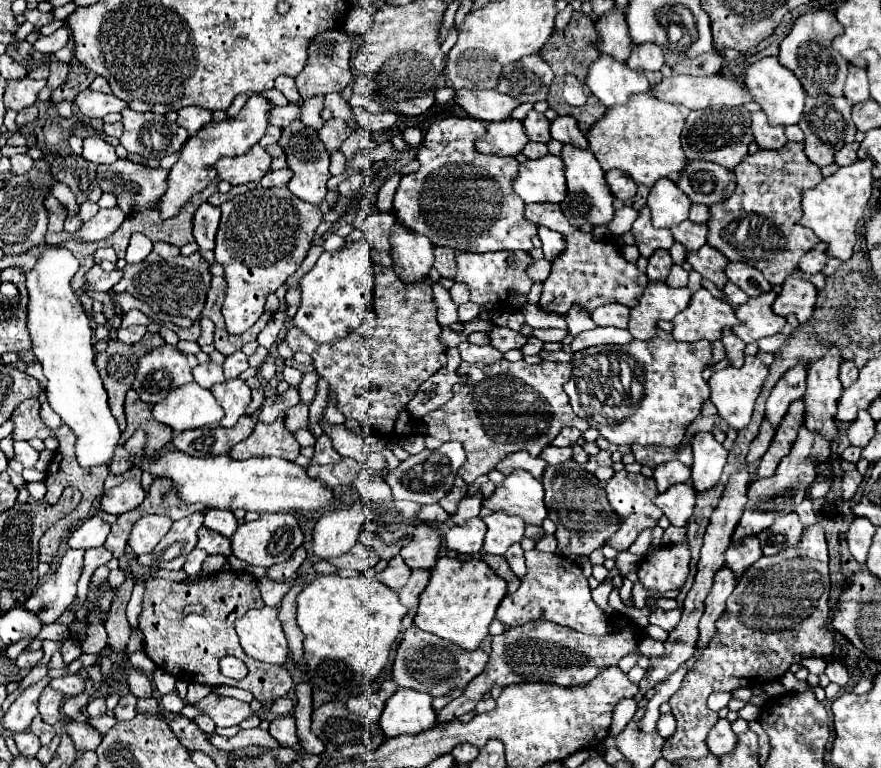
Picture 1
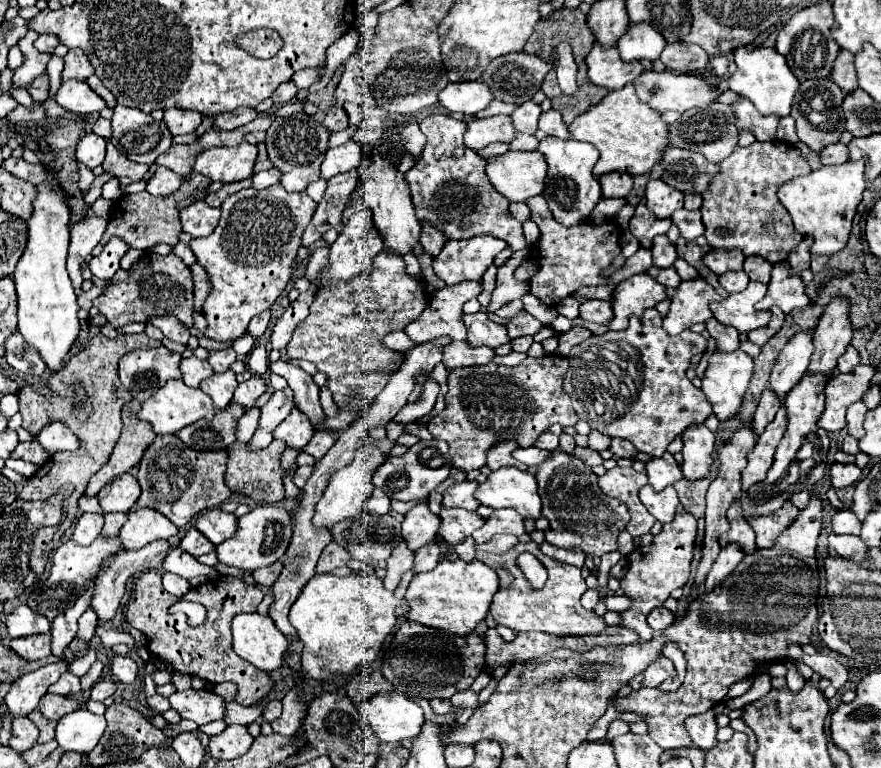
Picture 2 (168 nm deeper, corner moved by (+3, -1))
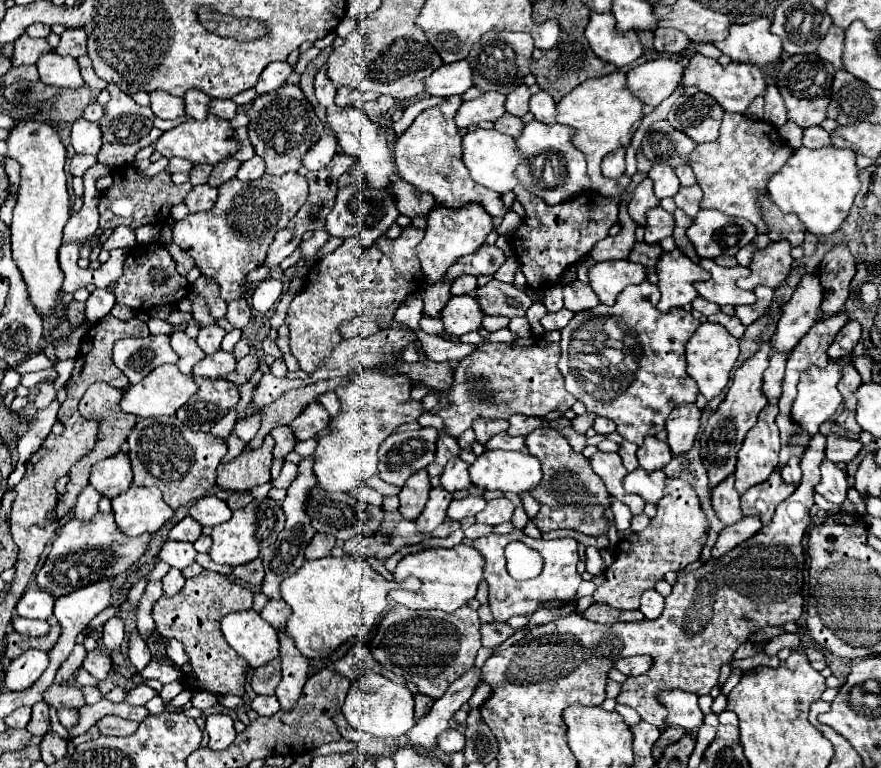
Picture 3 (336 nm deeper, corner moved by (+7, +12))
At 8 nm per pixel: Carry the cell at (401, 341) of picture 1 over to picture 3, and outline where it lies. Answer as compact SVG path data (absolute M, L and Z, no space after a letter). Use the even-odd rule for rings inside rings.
M409 225L403 227L397 239L383 235L371 247L363 247L357 237L349 237L339 249L309 269L307 287L295 295L285 319L289 323L289 349L303 371L315 371L319 363L329 357L333 347L341 341L337 329L343 321L363 315L375 323L391 323L397 307L411 293L421 291L425 277L415 247L423 235L423 229Z

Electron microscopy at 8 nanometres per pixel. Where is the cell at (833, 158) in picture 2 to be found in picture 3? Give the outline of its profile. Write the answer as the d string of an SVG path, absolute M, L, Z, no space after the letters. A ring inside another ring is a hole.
M809 127L809 129L803 129L803 145L809 149L827 147L827 145L831 145L831 137L821 127Z

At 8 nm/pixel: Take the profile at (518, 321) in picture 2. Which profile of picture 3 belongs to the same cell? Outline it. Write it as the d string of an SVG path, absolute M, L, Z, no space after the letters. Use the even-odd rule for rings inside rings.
M491 279L489 283L477 287L475 293L477 293L477 303L481 305L483 313L505 315L509 319L523 317L525 311L533 303L525 291L519 291L513 285L501 283L497 279Z

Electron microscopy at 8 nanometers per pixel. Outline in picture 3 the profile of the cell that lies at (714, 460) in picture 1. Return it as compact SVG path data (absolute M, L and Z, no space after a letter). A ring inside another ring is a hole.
M695 403L673 407L665 421L667 443L673 453L685 453L693 447L695 435L699 431L699 419L701 411L695 407Z

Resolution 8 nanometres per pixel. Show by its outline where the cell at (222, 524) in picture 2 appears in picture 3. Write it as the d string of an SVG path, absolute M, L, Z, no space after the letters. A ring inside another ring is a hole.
M207 495L207 497L201 497L201 499L191 503L189 515L195 521L199 521L201 525L213 527L213 525L229 521L231 519L231 509L227 507L225 501L217 499L215 495Z

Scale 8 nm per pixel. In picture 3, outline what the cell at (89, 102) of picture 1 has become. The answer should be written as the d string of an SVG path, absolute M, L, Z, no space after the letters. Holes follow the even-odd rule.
M43 53L37 61L39 79L55 87L81 87L83 77L79 73L77 61L73 57L61 57L57 53Z

